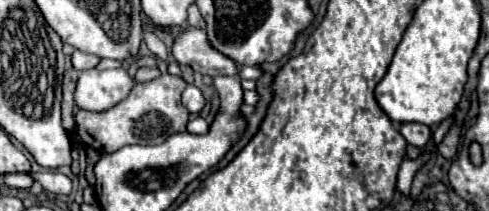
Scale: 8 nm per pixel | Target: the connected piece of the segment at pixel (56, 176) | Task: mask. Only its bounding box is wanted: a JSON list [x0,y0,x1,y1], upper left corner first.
[29,171,71,195]

